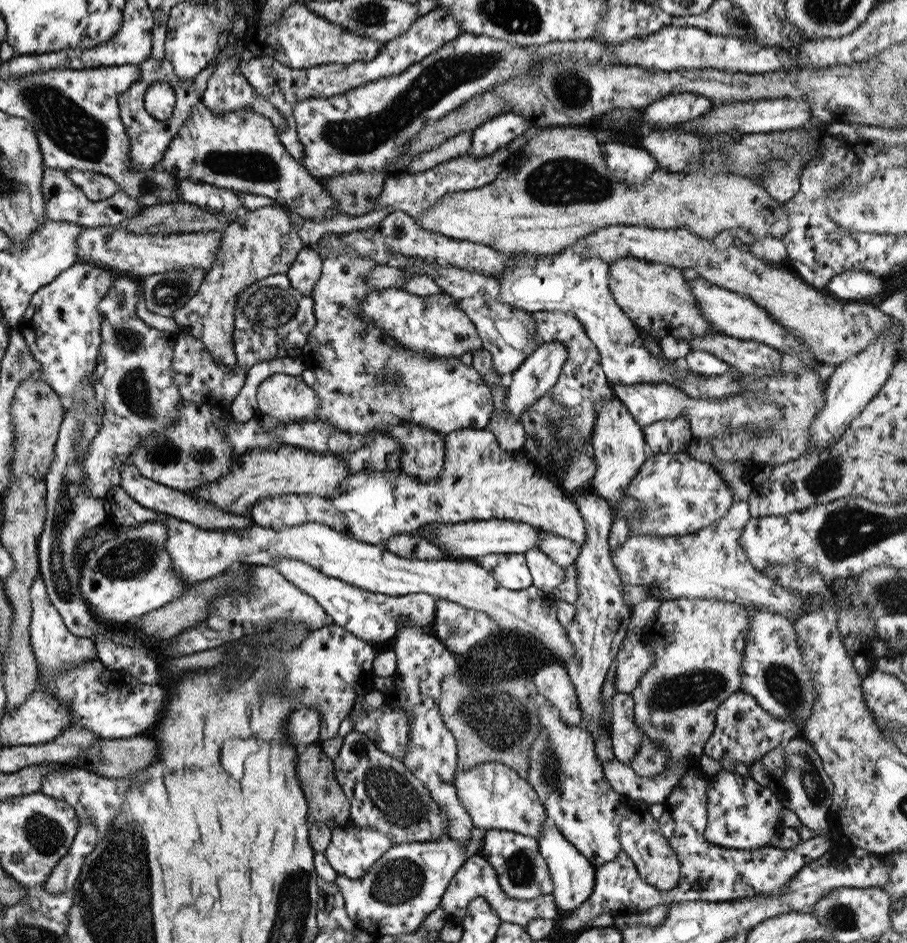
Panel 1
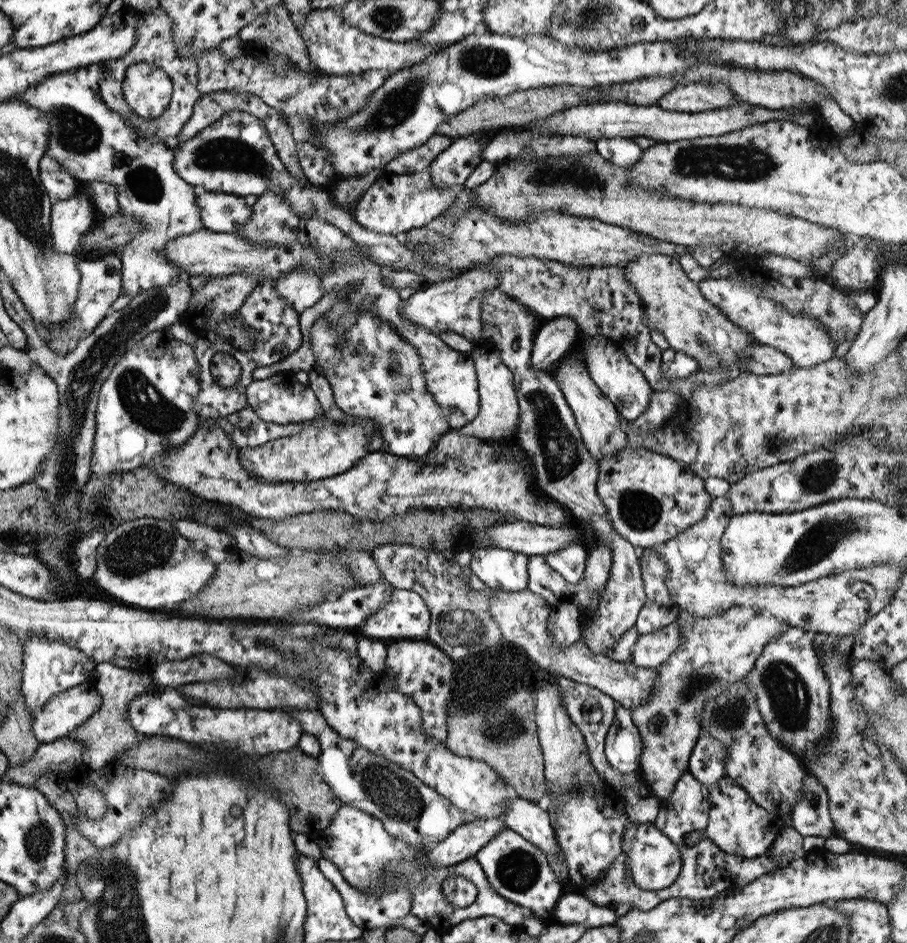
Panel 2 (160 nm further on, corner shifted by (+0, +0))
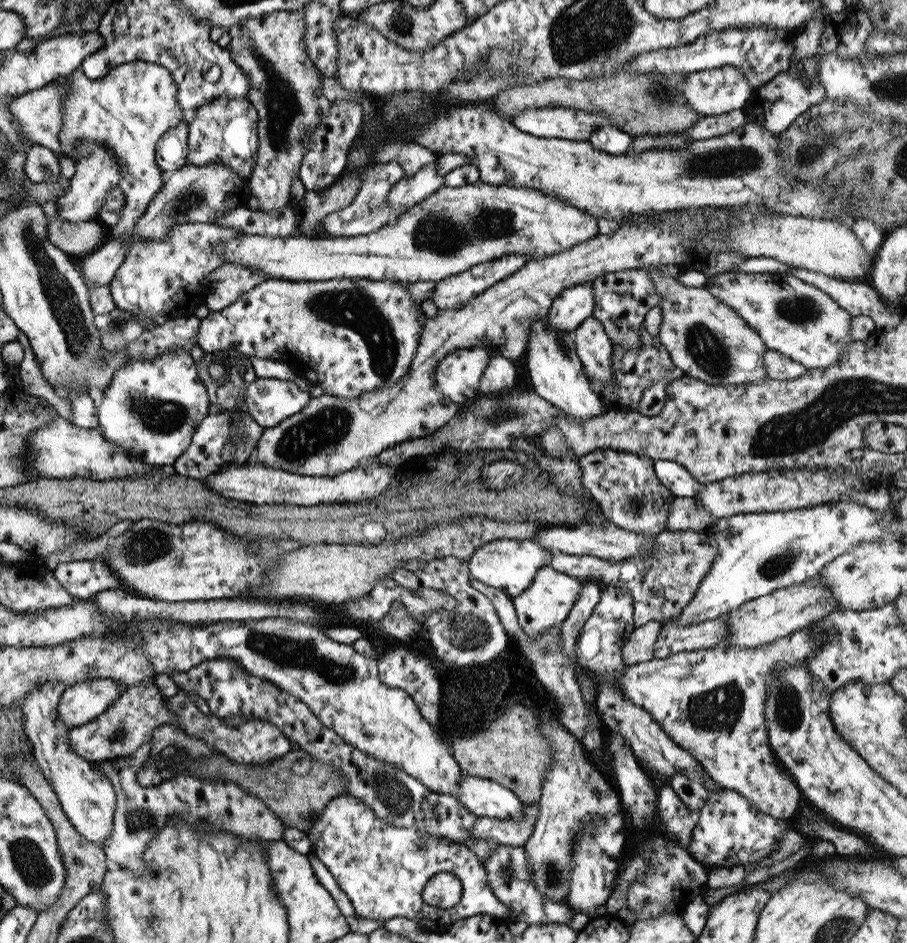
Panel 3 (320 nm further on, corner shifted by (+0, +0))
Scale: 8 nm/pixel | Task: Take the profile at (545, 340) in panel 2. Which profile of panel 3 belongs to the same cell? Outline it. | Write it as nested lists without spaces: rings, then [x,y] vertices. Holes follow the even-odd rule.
[[[591,282],[571,285],[551,301],[546,320],[550,329],[572,332],[594,307]]]

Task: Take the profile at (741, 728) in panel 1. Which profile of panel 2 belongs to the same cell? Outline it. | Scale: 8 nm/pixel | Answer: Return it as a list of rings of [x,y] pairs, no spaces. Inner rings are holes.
[[[699,736],[688,758],[686,771],[700,782],[702,788],[708,788],[724,776],[723,765],[726,759],[724,744],[716,738]]]

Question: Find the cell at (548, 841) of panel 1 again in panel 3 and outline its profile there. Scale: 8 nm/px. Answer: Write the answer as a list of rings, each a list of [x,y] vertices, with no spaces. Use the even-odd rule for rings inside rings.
[[[463,772],[456,784],[458,787],[454,797],[476,817],[513,820],[524,815],[524,803],[496,782],[469,776]]]

